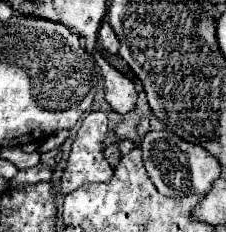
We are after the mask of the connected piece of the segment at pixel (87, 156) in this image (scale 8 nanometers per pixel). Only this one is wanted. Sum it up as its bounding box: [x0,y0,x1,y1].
[60,111,114,195]

